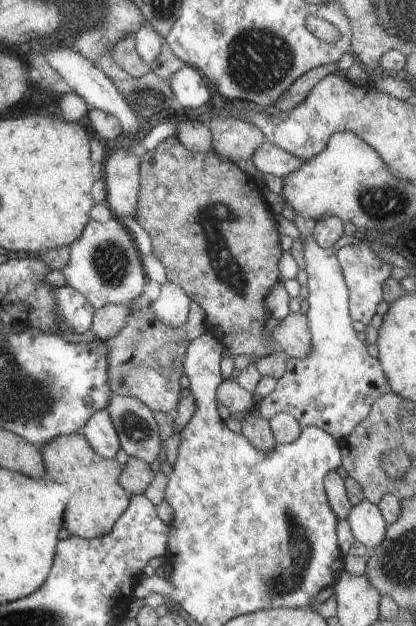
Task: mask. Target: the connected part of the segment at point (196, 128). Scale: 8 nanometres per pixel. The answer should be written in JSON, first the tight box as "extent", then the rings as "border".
{"extent":[175,112,213,153],"border":[[[177,112],[175,114],[177,126],[176,137],[182,142],[182,145],[200,153],[213,152],[213,135],[203,123],[199,121],[188,121]]]}

